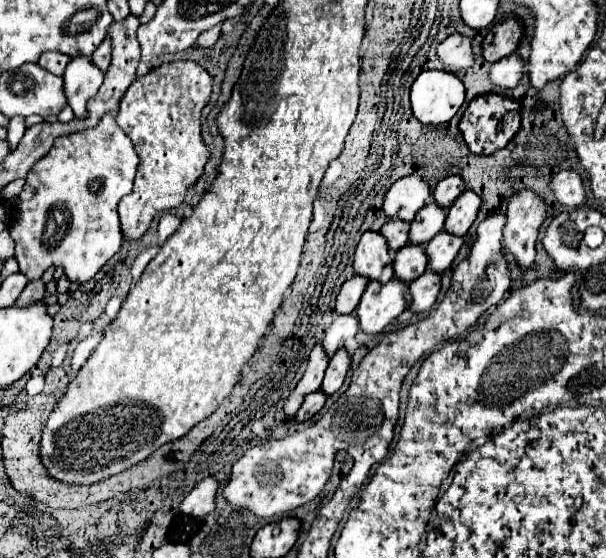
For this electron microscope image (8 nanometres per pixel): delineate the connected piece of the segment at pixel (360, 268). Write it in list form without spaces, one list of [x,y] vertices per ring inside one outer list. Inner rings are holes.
[[[364,232],[360,244],[356,246],[354,272],[358,276],[366,276],[368,280],[378,280],[380,284],[394,278],[392,270],[392,254],[388,244],[380,232]]]

